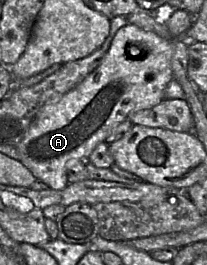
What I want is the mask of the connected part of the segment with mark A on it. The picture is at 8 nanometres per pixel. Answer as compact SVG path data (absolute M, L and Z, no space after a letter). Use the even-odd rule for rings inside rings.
M129 22L121 27L97 68L72 90L39 109L17 145L20 162L50 189L64 189L69 184L67 171L75 162L87 161L96 146L106 142L112 130L128 120L130 114L152 108L164 100L165 89L173 79L173 49L174 41L163 38L153 31L146 31Z

